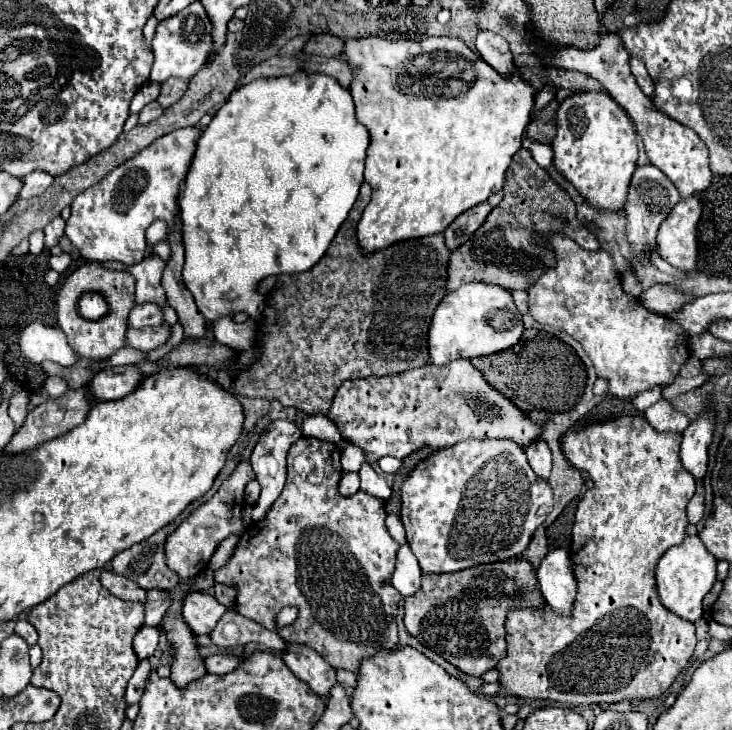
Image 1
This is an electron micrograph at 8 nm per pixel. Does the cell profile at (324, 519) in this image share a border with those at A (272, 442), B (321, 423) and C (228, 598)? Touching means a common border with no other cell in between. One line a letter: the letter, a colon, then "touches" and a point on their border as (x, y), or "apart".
A: touches (285, 480)
B: touches (320, 439)
C: touches (230, 585)

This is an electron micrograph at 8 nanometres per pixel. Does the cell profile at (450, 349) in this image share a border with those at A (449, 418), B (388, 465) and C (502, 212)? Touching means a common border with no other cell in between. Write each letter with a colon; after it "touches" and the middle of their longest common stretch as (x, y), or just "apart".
A: touches (449, 362)
B: apart
C: touches (480, 282)

